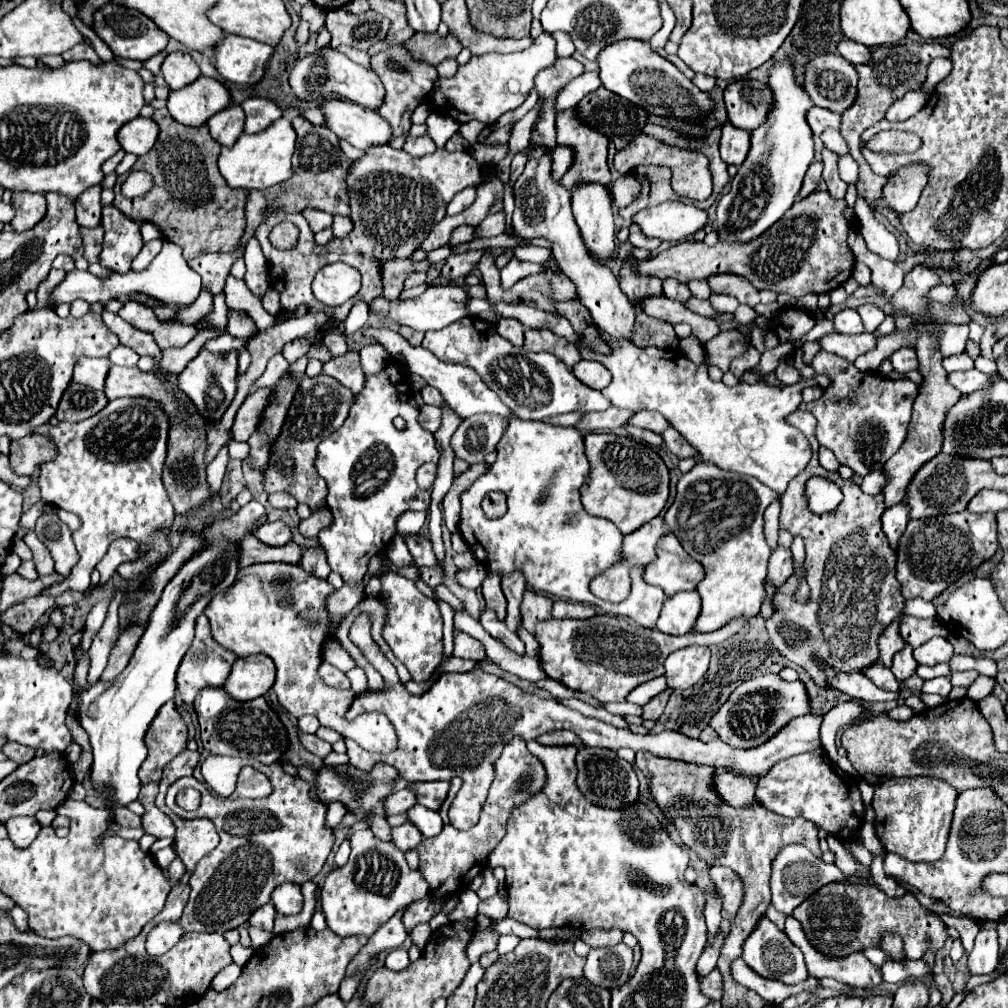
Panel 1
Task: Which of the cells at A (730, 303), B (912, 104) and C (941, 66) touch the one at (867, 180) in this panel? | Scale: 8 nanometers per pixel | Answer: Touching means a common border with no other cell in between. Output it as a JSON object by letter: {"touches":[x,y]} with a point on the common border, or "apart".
{"A":"apart","B":{"touches":[898,99]},"C":{"touches":[926,74]}}

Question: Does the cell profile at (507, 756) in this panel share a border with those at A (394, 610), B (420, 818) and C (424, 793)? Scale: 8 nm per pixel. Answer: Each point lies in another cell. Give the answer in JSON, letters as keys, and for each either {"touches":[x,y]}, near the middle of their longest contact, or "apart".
{"A":"apart","B":{"touches":[441,828]},"C":{"touches":[446,795]}}

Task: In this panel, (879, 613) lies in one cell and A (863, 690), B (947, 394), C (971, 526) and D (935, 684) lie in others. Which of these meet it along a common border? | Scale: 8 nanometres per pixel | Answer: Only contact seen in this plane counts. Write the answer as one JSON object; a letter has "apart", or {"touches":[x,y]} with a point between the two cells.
{"A":{"touches":[829,665]},"B":{"touches":[884,500]},"C":{"touches":[896,577]},"D":"apart"}

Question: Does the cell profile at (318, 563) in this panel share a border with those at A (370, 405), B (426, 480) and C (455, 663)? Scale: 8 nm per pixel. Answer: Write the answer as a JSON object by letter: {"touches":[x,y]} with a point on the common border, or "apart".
{"A":{"touches":[326,556]},"B":"apart","C":"apart"}

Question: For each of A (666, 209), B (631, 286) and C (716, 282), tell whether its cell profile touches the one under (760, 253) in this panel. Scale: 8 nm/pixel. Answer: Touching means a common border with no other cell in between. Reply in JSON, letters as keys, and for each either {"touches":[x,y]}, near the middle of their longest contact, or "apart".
{"A":{"touches":[682,240]},"B":{"touches":[645,275]},"C":{"touches":[745,279]}}

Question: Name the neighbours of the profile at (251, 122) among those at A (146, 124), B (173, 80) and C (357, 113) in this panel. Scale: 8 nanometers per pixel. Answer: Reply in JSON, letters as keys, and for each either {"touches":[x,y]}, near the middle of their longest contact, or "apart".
{"A":"apart","B":"apart","C":"apart"}

